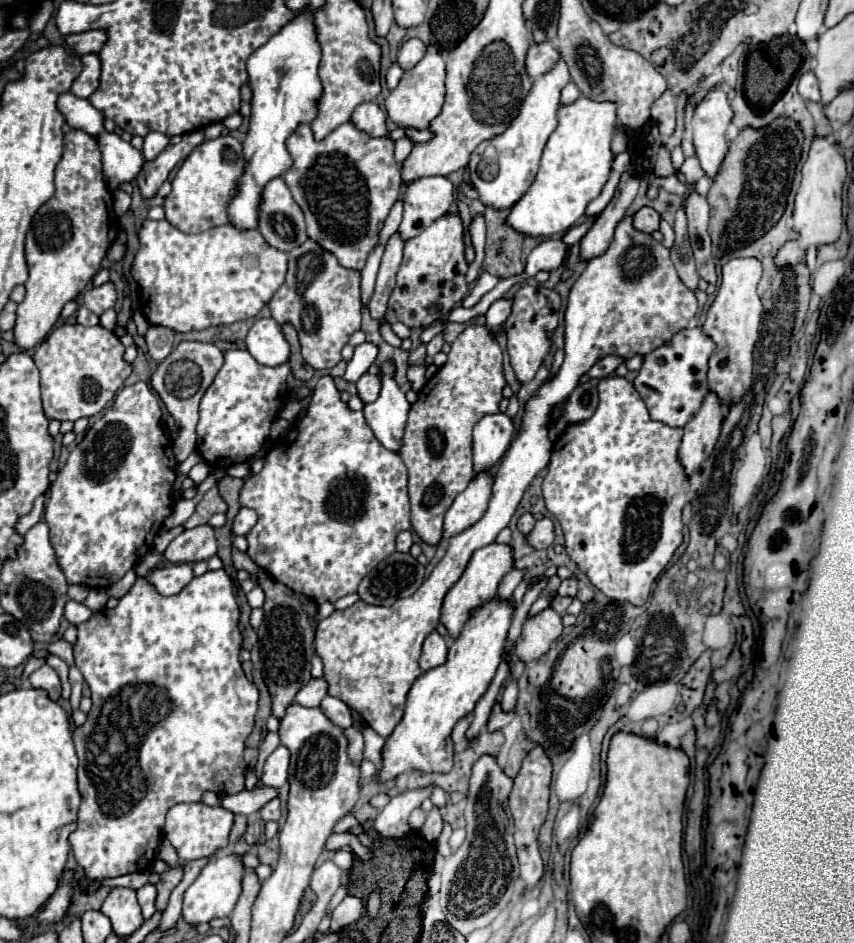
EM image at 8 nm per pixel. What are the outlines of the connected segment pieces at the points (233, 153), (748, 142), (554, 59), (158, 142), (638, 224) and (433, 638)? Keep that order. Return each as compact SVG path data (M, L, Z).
M222 135L218 139L200 143L186 157L186 161L180 165L176 177L172 179L172 191L164 201L166 219L174 227L178 227L182 233L202 233L202 231L208 231L212 227L226 225L230 221L230 217L226 215L226 203L230 203L230 199L234 199L234 191L238 191L238 179L242 177L244 167L246 167L246 159L242 155L242 143L238 139L234 139L230 135Z
M778 117L766 127L744 127L738 137L730 143L730 151L708 191L708 203L710 203L710 237L712 237L712 253L716 257L730 255L738 249L748 247L762 235L766 235L784 215L788 195L792 189L794 173L800 163L802 155L802 141L804 133L790 117Z
M544 41L540 45L532 45L526 57L528 75L530 77L544 75L546 71L550 71L550 67L554 67L554 63L558 63L558 59L560 59L560 51L554 47L554 43Z
M150 133L144 137L144 147L142 147L142 153L146 159L154 159L166 145L168 145L168 137L162 135L162 133Z
M642 207L636 215L634 215L634 227L638 231L644 231L644 233L652 233L656 231L660 225L660 215L652 209L652 207Z
M432 631L426 641L424 641L424 647L422 647L422 657L420 657L420 669L422 671L430 671L438 665L444 665L446 663L446 655L448 655L448 647L446 647L446 641L436 633Z

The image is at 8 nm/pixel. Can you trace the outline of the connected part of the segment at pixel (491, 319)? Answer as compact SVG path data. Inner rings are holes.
M504 297L490 305L484 317L486 317L486 329L490 331L492 337L496 337L498 333L504 333L504 323L510 315L510 309L512 309L512 299L504 299Z

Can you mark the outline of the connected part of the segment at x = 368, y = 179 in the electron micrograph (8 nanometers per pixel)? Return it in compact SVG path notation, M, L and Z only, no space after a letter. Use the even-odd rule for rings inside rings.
M352 121L336 127L322 141L312 137L308 123L300 125L286 141L288 153L292 157L292 167L282 175L288 189L292 191L294 201L302 209L308 225L308 237L320 247L330 251L342 267L362 271L370 251L378 245L378 235L386 215L400 197L400 167L394 159L394 141L388 137L372 137L360 131Z

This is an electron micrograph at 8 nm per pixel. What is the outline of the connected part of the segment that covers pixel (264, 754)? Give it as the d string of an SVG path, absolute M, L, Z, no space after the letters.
M270 731L268 735L266 735L266 739L264 739L264 743L260 745L260 757L258 757L258 763L256 763L256 777L258 777L258 783L256 783L256 787L258 789L262 789L264 785L262 785L262 781L260 781L260 773L262 773L262 767L264 767L264 761L268 759L268 755L276 749L280 745L280 739L278 739L278 733L274 733L274 731Z

